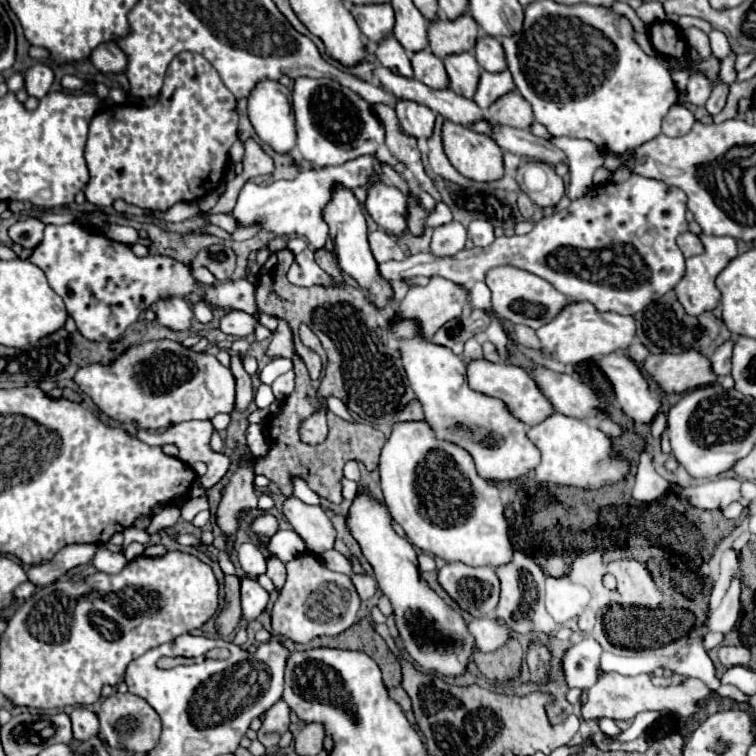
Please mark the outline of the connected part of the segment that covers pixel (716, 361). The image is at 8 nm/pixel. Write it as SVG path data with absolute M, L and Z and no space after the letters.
M727 340L723 342L715 354L711 356L711 364L715 368L715 374L717 376L727 376L731 372L731 352L733 352L733 346L735 346L735 340Z

